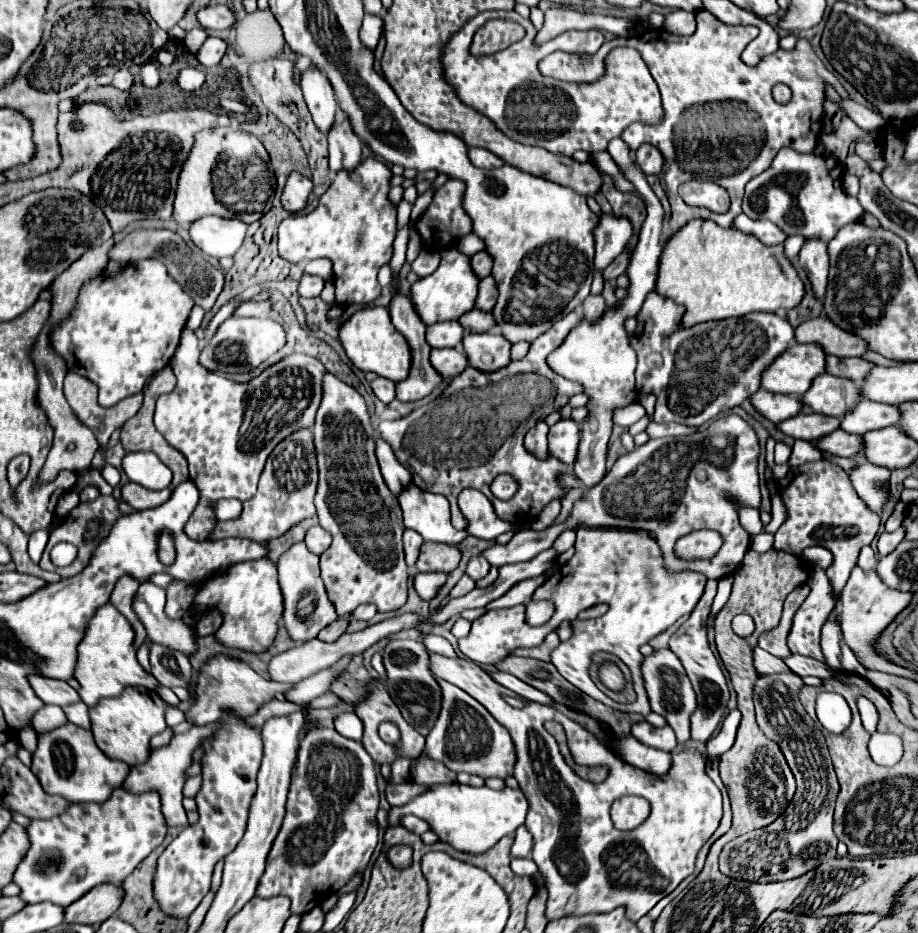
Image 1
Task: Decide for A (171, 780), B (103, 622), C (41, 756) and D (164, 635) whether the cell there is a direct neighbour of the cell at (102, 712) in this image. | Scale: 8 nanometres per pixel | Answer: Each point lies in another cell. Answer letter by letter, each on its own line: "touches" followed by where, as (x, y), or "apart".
A: touches (144, 762)
B: touches (113, 696)
C: touches (103, 751)
D: apart

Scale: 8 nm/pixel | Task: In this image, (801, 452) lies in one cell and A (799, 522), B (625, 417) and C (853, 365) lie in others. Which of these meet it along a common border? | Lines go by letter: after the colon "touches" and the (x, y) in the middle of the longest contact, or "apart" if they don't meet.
A: touches (806, 462)
B: apart
C: apart

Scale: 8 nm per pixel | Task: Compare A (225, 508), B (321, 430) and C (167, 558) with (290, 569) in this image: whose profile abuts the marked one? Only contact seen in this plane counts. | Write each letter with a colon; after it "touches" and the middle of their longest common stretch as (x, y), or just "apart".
A: apart
B: touches (325, 588)
C: apart

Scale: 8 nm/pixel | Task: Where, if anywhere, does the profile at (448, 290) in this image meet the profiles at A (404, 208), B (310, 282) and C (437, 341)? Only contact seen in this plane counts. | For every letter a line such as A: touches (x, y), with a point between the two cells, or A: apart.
A: apart
B: apart
C: touches (444, 321)

